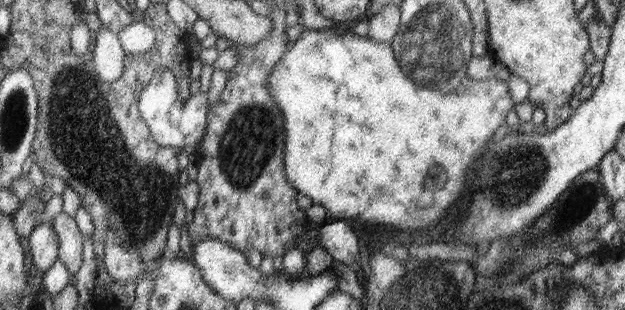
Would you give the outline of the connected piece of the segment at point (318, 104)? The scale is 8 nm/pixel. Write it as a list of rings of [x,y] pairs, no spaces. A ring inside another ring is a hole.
[[[300,22],[300,27],[301,34],[299,38],[291,42],[284,57],[280,59],[275,70],[272,71],[271,79],[268,79],[268,91],[271,92],[272,98],[280,106],[280,110],[283,111],[284,127],[288,129],[286,131],[288,133],[288,139],[286,140],[288,149],[284,154],[288,183],[292,184],[300,193],[307,195],[312,203],[326,207],[328,215],[338,217],[339,220],[361,217],[361,219],[371,223],[392,225],[392,227],[402,229],[402,231],[424,229],[424,227],[440,223],[442,217],[446,217],[450,213],[450,209],[460,201],[460,197],[464,197],[462,191],[466,187],[472,163],[484,153],[490,137],[498,131],[498,127],[506,121],[508,111],[514,107],[506,82],[496,78],[475,80],[468,77],[454,92],[434,91],[435,87],[427,88],[421,84],[416,84],[411,76],[403,71],[402,65],[395,55],[395,48],[391,46],[390,42],[376,42],[376,40],[371,40],[368,37],[356,35],[352,31],[308,29],[304,27],[302,22]],[[440,169],[446,175],[446,181],[442,183],[442,191],[440,191]]]

